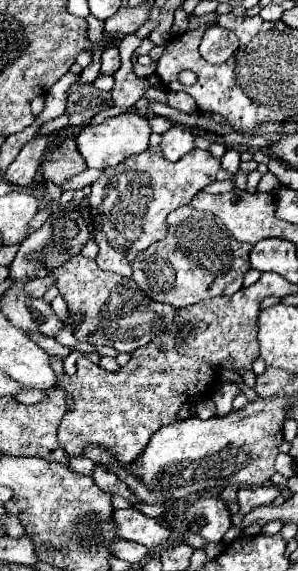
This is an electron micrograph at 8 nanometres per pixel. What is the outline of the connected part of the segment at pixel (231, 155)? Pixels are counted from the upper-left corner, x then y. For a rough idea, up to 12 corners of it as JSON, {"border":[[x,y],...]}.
{"border":[[228,149],[222,157],[222,167],[236,173],[240,165],[240,153]]}

